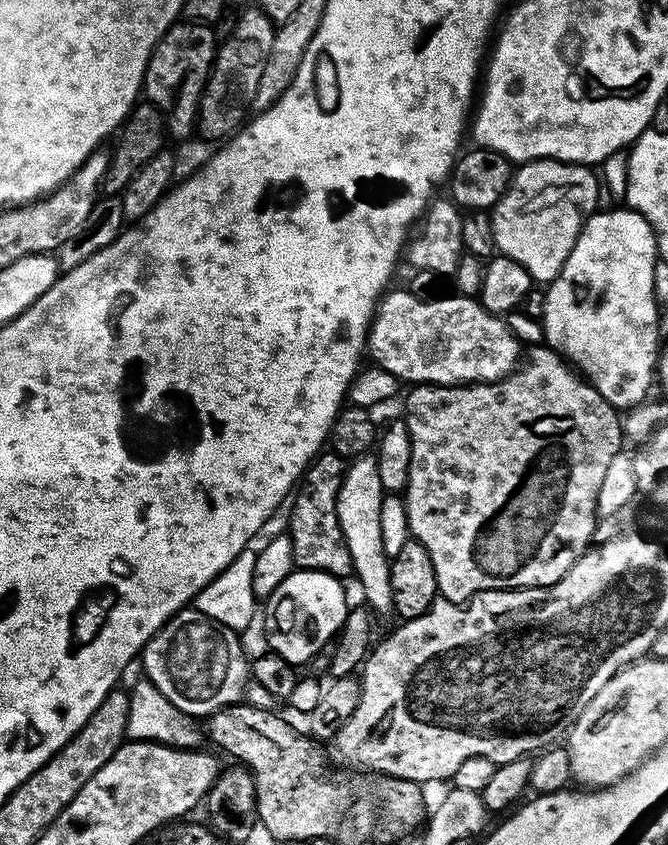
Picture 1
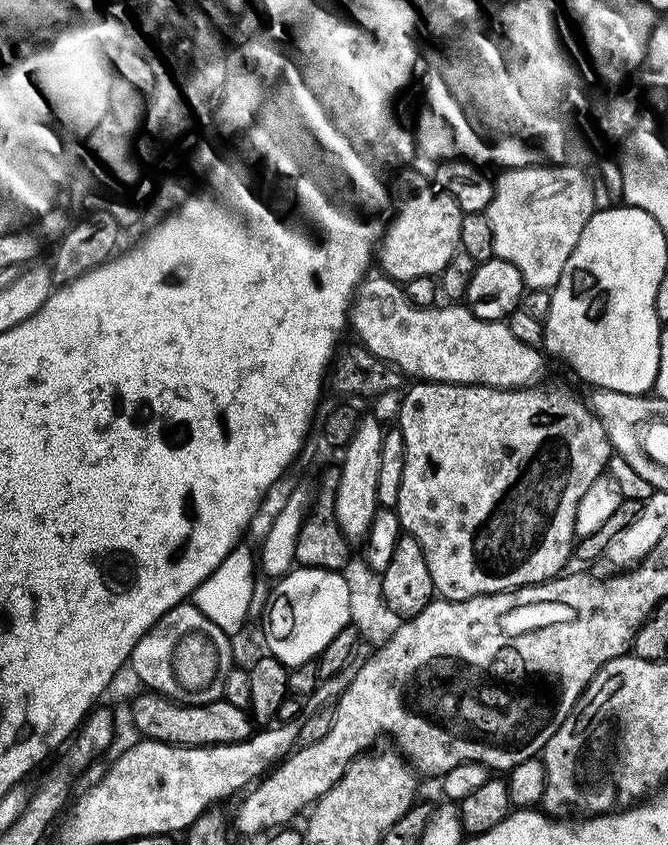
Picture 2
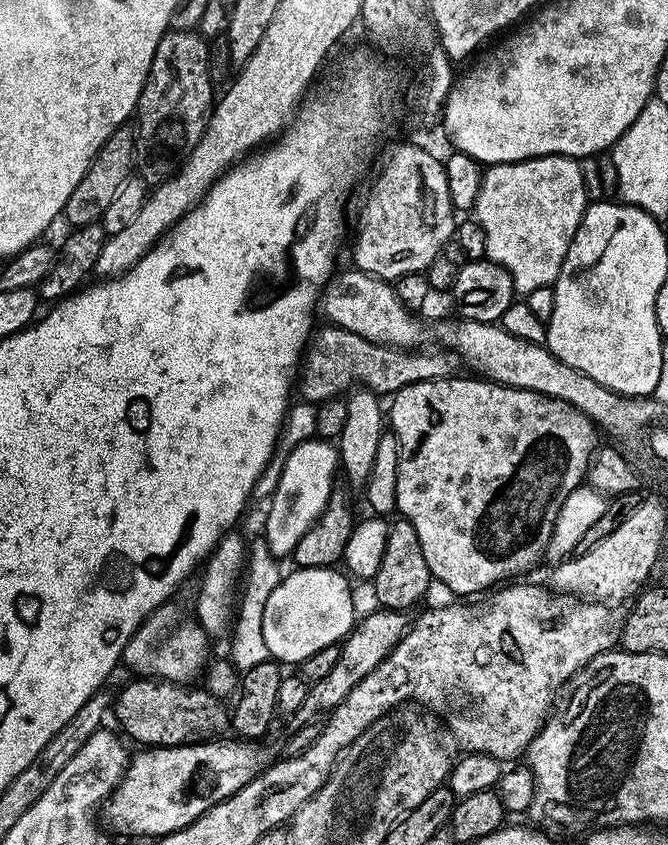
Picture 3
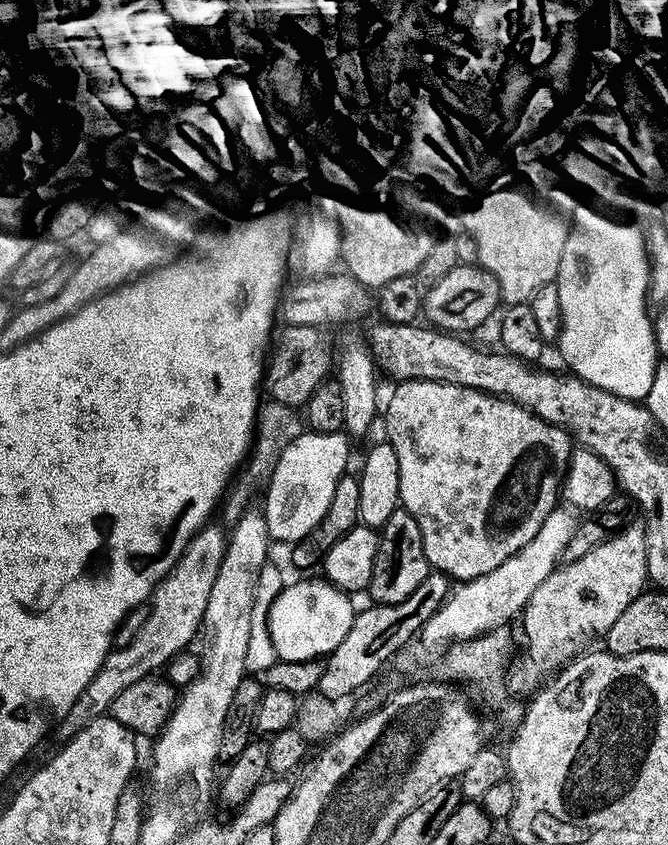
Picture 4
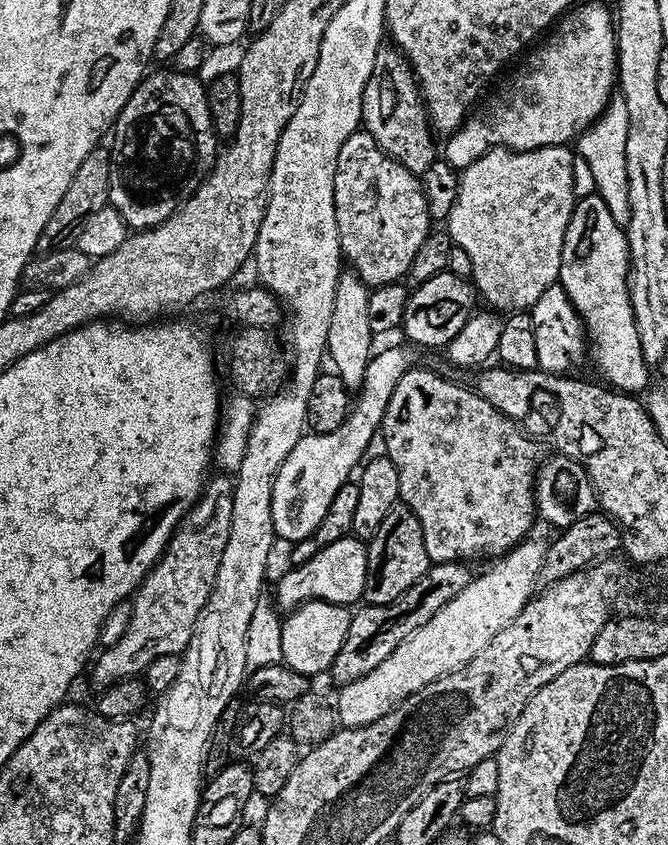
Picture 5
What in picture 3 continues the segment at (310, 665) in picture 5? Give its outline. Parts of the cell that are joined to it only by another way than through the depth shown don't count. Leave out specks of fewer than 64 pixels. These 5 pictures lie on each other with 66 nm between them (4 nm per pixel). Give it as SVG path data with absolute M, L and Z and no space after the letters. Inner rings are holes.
M332 566L297 567L295 571L289 576L287 573L267 599L262 613L262 635L273 661L300 666L324 647L339 645L352 631L358 619L358 611L352 605L349 577L343 571Z

